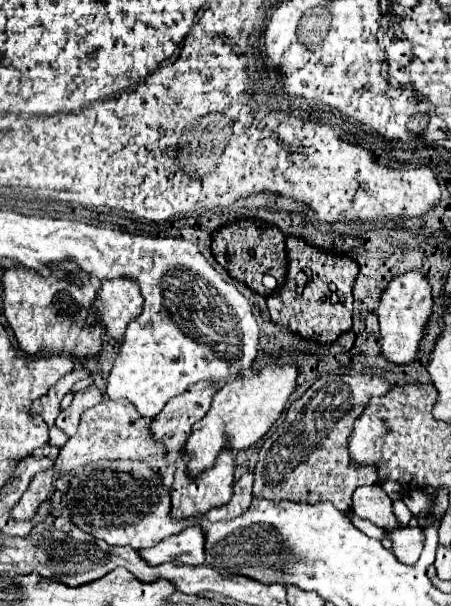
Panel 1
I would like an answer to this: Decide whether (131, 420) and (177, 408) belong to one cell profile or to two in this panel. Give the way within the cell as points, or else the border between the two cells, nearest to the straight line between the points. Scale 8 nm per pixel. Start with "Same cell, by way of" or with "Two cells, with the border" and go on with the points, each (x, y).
Two cells, with the border (151, 420), (153, 438), (159, 439), (164, 444), (165, 450), (167, 450), (167, 452), (169, 453)

